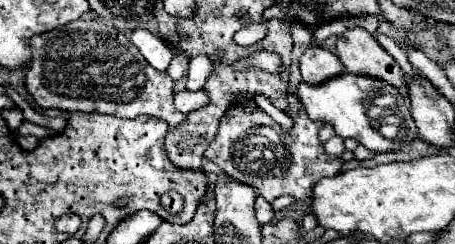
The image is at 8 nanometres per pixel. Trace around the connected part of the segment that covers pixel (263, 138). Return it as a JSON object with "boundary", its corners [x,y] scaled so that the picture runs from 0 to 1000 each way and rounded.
{"boundary":[[[633,385],[633,467],[646,508],[637,541],[624,541],[624,525],[563,426],[523,426],[484,492],[479,549],[453,607],[448,639],[501,721],[549,754],[589,828],[633,795],[651,828],[673,836],[686,820],[690,754],[712,721],[738,721],[752,705],[756,664],[743,639],[712,623],[699,566],[712,500],[681,492],[668,426],[646,385]]]}

